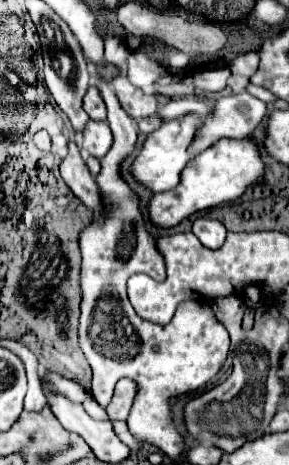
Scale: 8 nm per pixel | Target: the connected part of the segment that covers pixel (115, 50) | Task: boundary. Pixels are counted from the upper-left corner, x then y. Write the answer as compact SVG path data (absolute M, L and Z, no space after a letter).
M107 36L104 38L104 56L109 64L113 64L113 66L119 68L119 74L121 76L125 76L129 51L119 38L115 36Z

